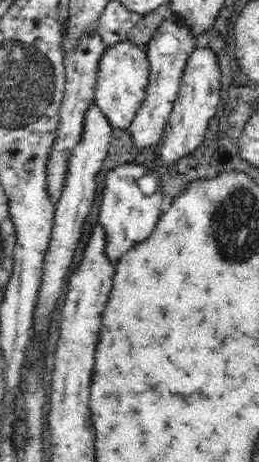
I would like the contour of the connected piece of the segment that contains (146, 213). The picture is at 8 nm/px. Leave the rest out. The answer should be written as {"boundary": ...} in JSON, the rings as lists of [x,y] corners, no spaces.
{"boundary":[[[123,163],[107,172],[98,221],[105,229],[105,253],[111,262],[133,248],[137,242],[151,236],[161,216],[164,193],[159,174],[155,170],[149,170],[147,165]]]}

